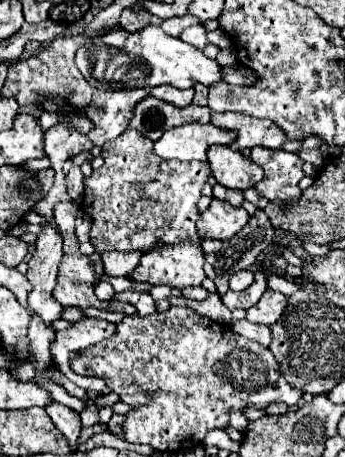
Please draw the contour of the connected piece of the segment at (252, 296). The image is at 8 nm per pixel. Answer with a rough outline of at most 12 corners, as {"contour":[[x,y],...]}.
{"contour":[[255,262],[255,280],[243,292],[229,290],[221,300],[229,310],[249,310],[267,290],[261,262]]}

